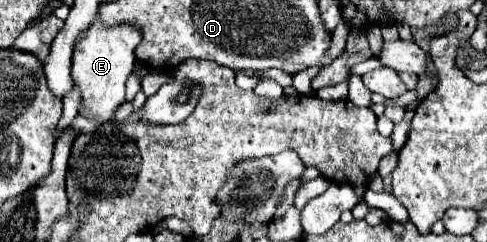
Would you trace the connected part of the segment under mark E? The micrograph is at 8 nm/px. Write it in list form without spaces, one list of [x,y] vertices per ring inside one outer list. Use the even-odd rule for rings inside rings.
[[[99,17],[93,19],[85,37],[73,47],[73,81],[83,95],[79,113],[101,121],[113,117],[113,111],[125,101],[125,81],[133,71],[135,47],[141,43],[141,37],[143,33],[135,25],[105,25]]]

